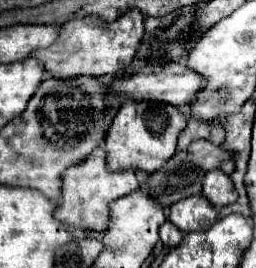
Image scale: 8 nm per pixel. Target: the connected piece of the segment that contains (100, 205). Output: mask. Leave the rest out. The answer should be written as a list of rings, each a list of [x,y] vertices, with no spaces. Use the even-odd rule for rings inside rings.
[[[99,147],[85,159],[83,165],[69,167],[63,175],[63,201],[57,207],[57,219],[61,219],[65,225],[79,229],[95,229],[95,231],[105,231],[111,217],[109,217],[109,203],[113,199],[119,199],[123,195],[129,195],[139,187],[139,177],[137,171],[133,169],[123,169],[123,171],[109,171],[107,167],[107,153]]]

